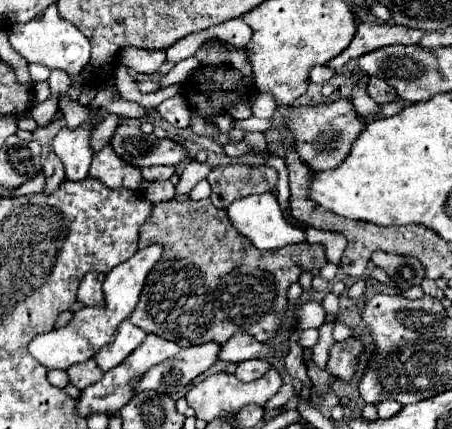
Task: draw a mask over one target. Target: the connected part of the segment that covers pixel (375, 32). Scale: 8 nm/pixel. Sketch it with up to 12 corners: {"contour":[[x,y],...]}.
{"contour":[[396,24],[358,26],[354,40],[330,68],[390,44],[418,44],[424,32]]}

